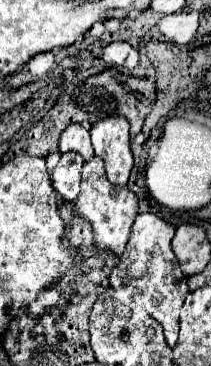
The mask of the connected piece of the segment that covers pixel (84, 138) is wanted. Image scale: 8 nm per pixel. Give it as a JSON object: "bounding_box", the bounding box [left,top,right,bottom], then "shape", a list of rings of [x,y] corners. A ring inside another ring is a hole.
{"bounding_box":[60,124,94,162],"shape":[[[70,124],[60,136],[60,152],[76,152],[88,162],[94,156],[90,144],[90,132],[80,124]]]}

